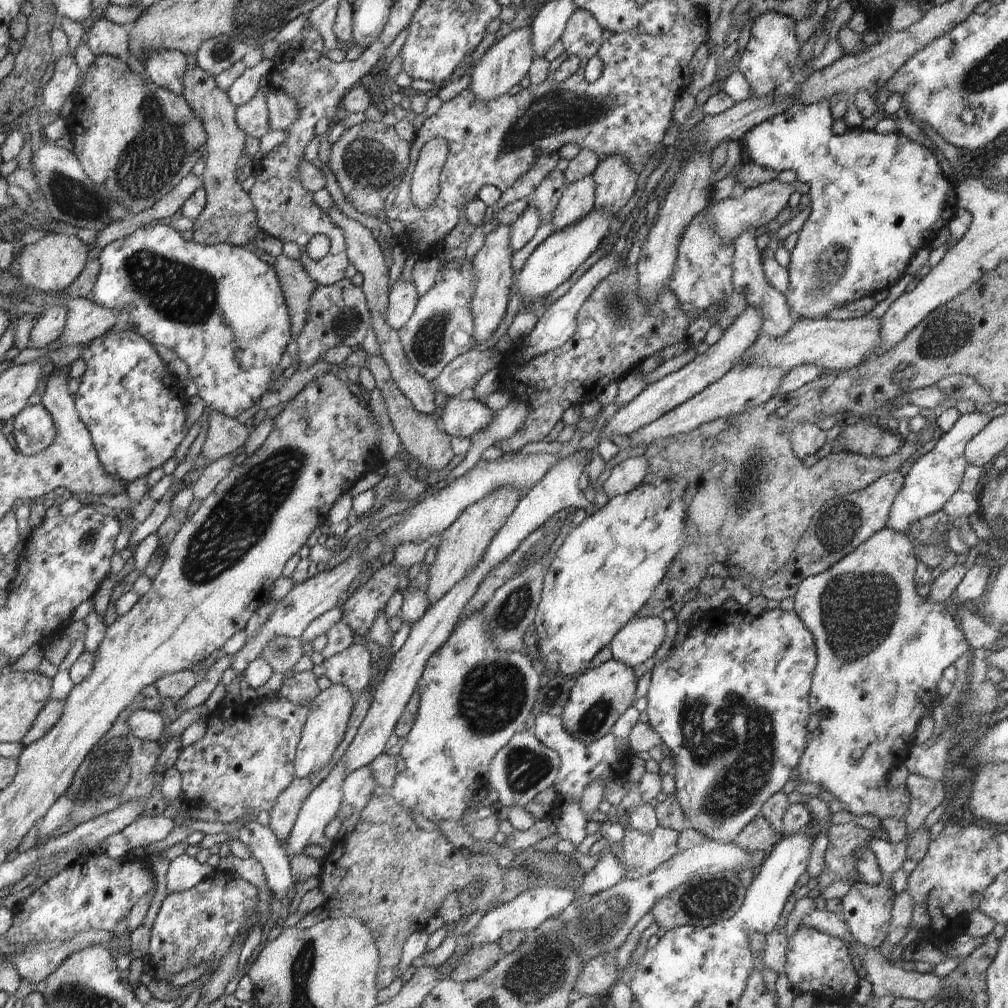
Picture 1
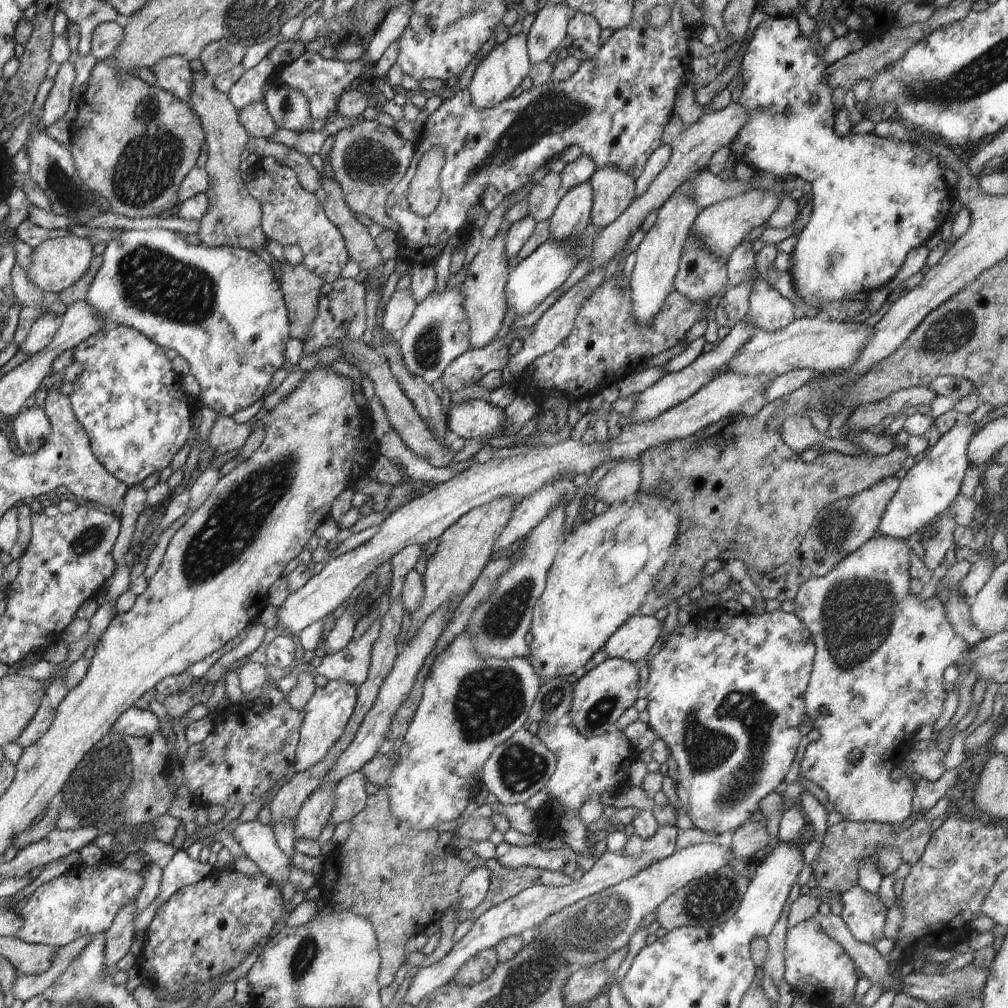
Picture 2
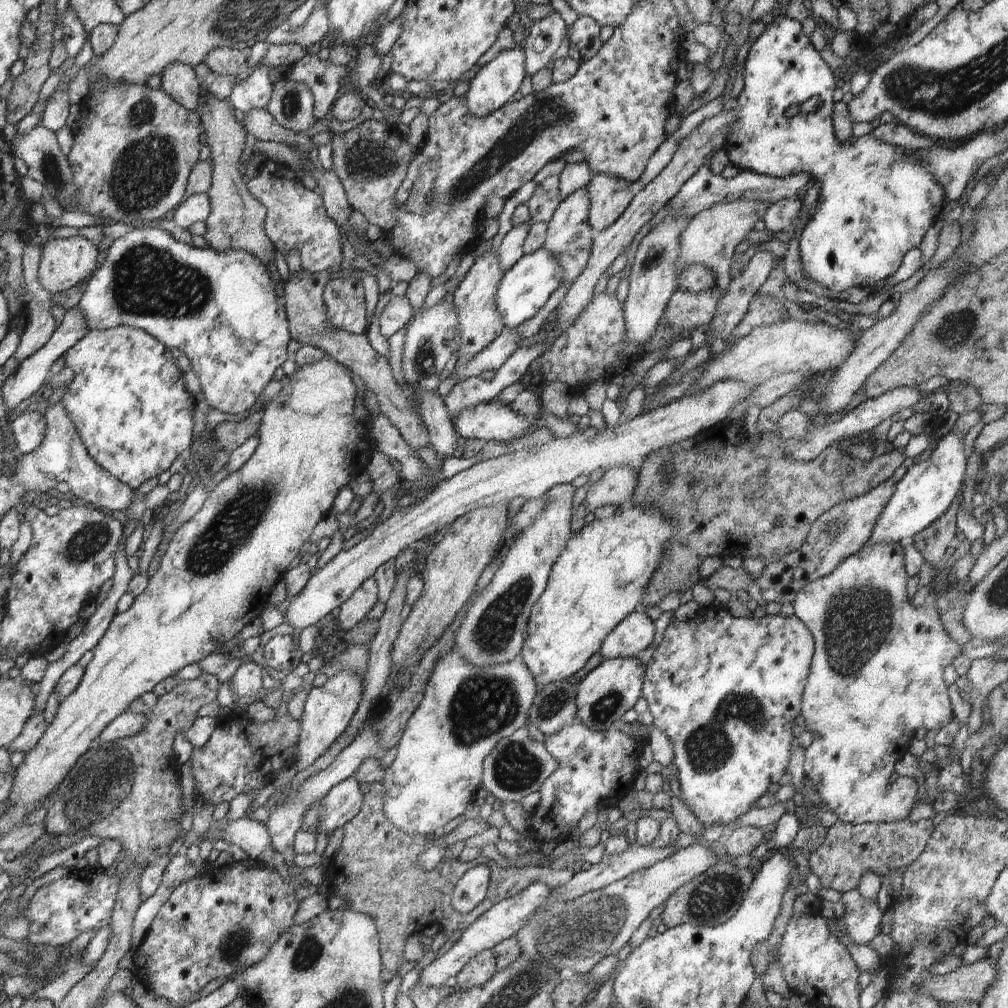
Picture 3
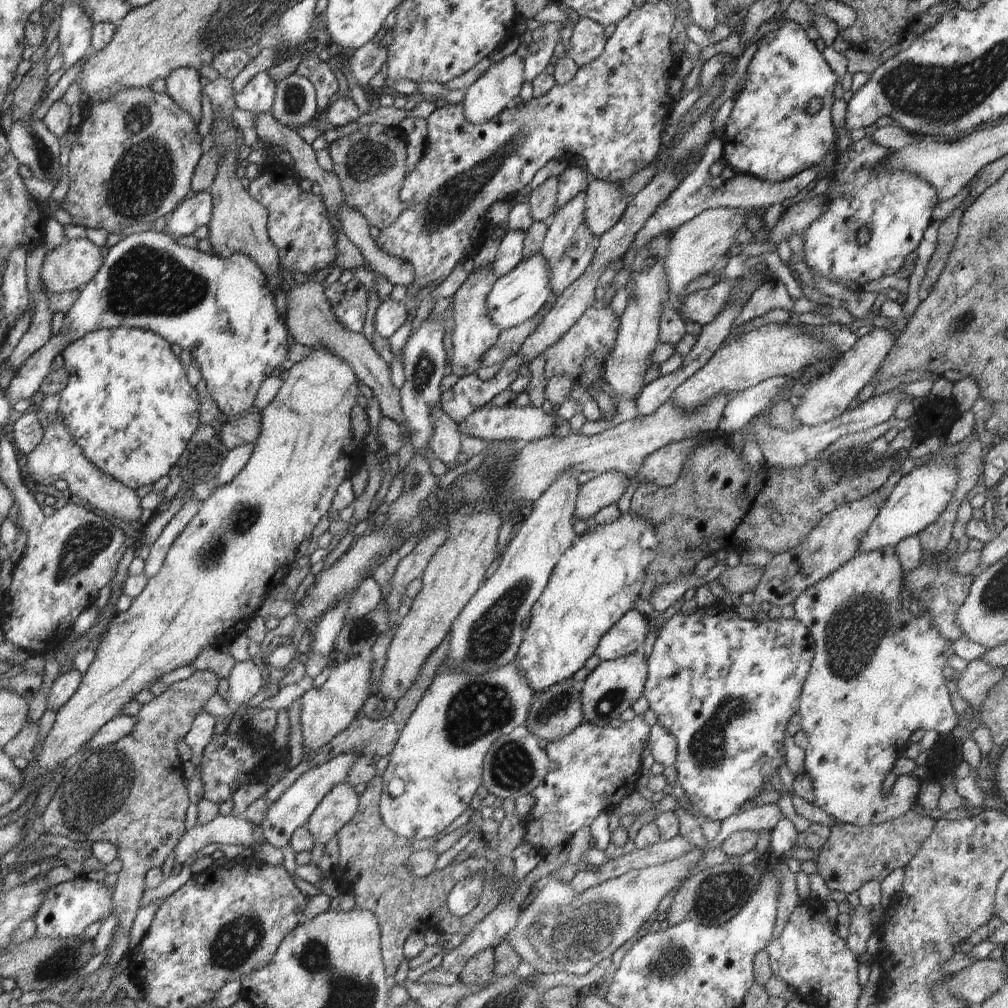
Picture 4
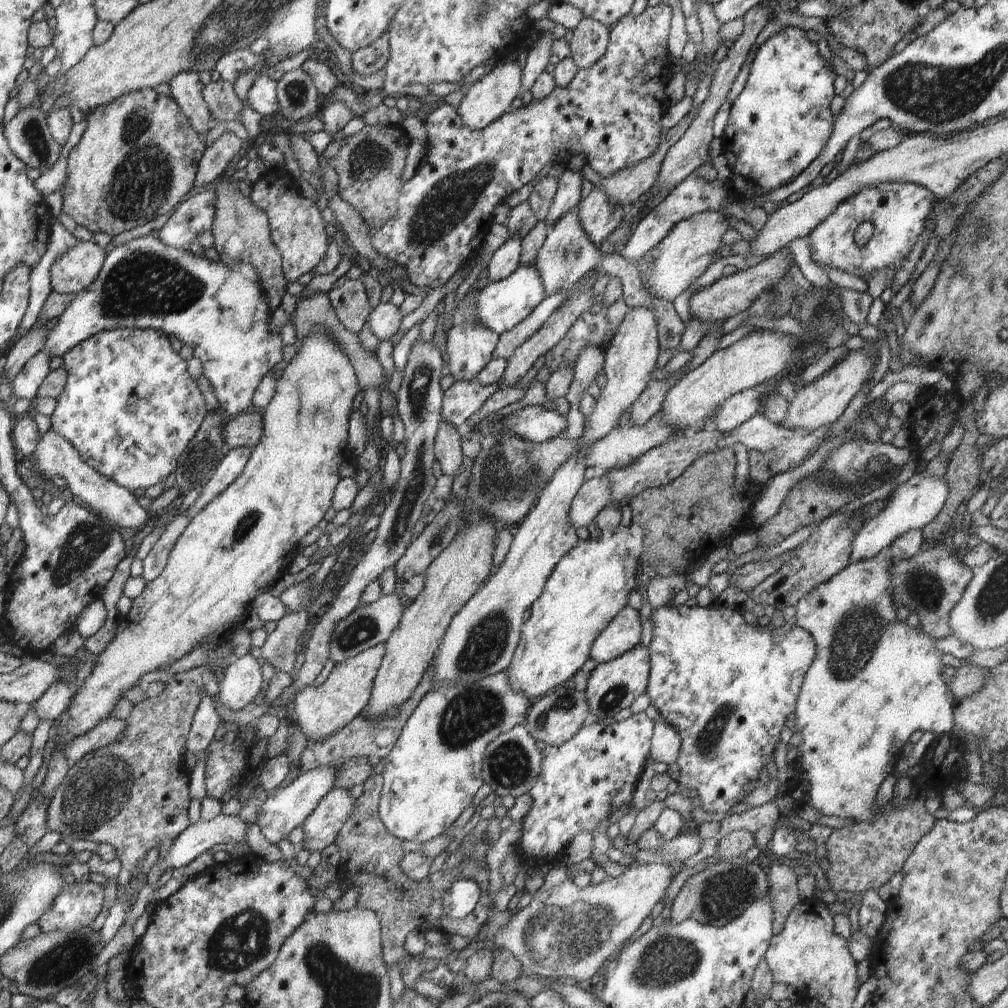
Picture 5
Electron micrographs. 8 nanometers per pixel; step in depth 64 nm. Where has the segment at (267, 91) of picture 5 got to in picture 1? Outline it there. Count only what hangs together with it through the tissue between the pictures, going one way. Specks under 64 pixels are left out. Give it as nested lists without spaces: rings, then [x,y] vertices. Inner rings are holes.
[[[262,59],[262,61],[253,68],[246,69],[238,80],[228,89],[228,98],[235,107],[246,104],[256,96],[261,90],[261,83],[268,77],[268,72],[272,70],[273,59]]]

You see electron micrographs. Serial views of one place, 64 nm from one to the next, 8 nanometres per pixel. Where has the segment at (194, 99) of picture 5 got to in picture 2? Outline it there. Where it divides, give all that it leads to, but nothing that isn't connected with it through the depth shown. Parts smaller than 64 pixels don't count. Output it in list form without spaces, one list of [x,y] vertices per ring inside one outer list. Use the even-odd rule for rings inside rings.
[[[172,54],[172,56],[162,58],[150,70],[156,77],[157,87],[170,92],[190,106],[190,94],[192,94],[190,84],[192,84],[193,70],[186,58]]]

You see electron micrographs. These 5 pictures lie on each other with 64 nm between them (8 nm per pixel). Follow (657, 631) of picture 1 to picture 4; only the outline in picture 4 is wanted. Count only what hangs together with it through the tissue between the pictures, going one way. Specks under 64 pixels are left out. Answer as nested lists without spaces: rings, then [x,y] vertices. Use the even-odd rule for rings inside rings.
[[[635,608],[629,610],[602,636],[595,655],[610,661],[641,651],[649,634],[648,617]]]

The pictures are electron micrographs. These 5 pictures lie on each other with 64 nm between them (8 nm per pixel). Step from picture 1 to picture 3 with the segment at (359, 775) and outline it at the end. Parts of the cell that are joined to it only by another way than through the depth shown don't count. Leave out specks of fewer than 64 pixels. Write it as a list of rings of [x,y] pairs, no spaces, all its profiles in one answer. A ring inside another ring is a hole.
[[[354,776],[336,784],[323,798],[322,812],[318,820],[318,832],[330,836],[338,827],[352,820],[364,804],[364,794],[359,788],[360,782]]]

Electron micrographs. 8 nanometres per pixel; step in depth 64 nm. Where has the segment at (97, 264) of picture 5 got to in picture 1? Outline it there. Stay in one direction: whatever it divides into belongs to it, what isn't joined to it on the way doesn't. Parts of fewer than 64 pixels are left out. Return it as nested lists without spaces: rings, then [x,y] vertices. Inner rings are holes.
[[[52,233],[34,244],[21,246],[19,253],[16,251],[15,255],[19,263],[20,280],[30,288],[45,294],[65,290],[86,268],[90,248],[76,235],[65,235],[64,233]]]

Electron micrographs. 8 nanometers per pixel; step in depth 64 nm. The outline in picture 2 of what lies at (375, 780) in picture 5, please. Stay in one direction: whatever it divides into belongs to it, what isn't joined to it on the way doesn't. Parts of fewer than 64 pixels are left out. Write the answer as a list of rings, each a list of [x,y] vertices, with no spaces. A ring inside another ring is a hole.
[[[379,788],[378,794],[368,795],[366,806],[350,820],[350,836],[342,843],[342,846],[335,846],[334,850],[327,854],[323,864],[319,885],[323,890],[327,909],[334,913],[349,912],[356,914],[356,916],[363,916],[376,929],[381,958],[377,979],[381,988],[390,986],[394,982],[394,977],[400,966],[406,963],[404,948],[406,948],[408,938],[412,934],[423,934],[430,923],[440,921],[446,908],[454,910],[460,923],[465,920],[476,920],[489,908],[506,902],[509,898],[520,894],[531,886],[543,884],[551,887],[563,887],[573,881],[571,874],[532,867],[504,868],[498,864],[495,858],[484,859],[478,855],[472,860],[464,862],[450,848],[435,856],[434,853],[438,852],[437,835],[435,829],[412,830],[406,822],[396,820],[396,816],[390,810],[390,798],[388,798],[387,790]],[[477,868],[490,870],[489,890],[486,898],[474,910],[464,910],[458,900],[458,888],[464,878]]]

